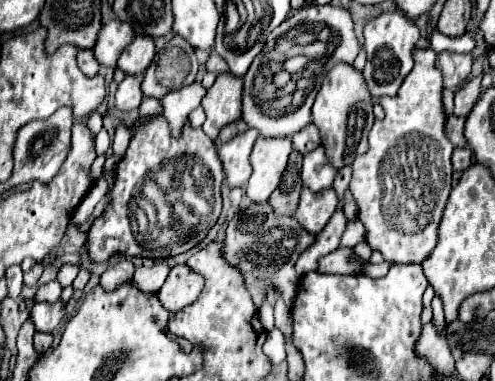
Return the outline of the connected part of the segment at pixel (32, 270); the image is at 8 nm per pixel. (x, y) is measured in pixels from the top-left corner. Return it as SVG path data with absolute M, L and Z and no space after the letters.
M26 257L22 261L22 269L24 269L24 283L26 285L36 285L40 275L42 275L42 271L44 271L44 263L38 263L38 261Z

